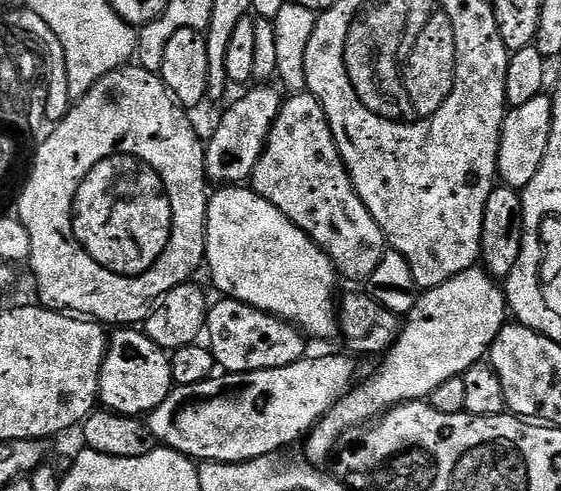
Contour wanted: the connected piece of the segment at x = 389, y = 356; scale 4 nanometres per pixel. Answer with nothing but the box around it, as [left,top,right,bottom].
[305,266,507,465]

